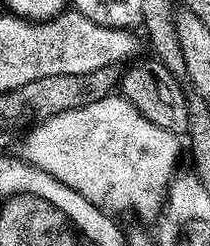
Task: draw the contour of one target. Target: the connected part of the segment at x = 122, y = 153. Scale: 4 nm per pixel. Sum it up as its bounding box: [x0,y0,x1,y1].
[22,93,181,220]

